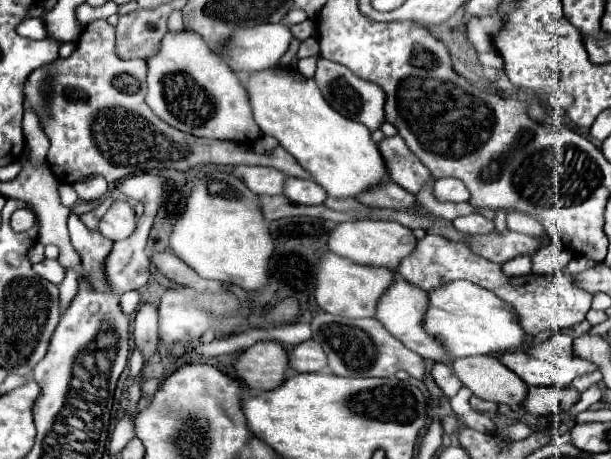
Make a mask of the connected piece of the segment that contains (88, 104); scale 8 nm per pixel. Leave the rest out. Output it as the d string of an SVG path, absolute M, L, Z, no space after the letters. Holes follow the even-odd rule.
M107 20L91 22L83 30L77 50L69 58L59 60L59 64L47 64L29 74L25 82L25 102L37 112L43 108L49 112L41 122L51 142L47 164L61 184L73 184L93 174L101 174L107 182L117 182L129 174L151 168L189 170L199 164L259 164L283 170L287 176L311 178L311 174L281 146L267 154L255 154L243 150L235 142L199 140L181 130L173 130L173 126L167 126L167 122L145 104L145 76L145 60L121 60L115 54L115 28ZM43 78L51 78L51 102L45 102L39 92Z

